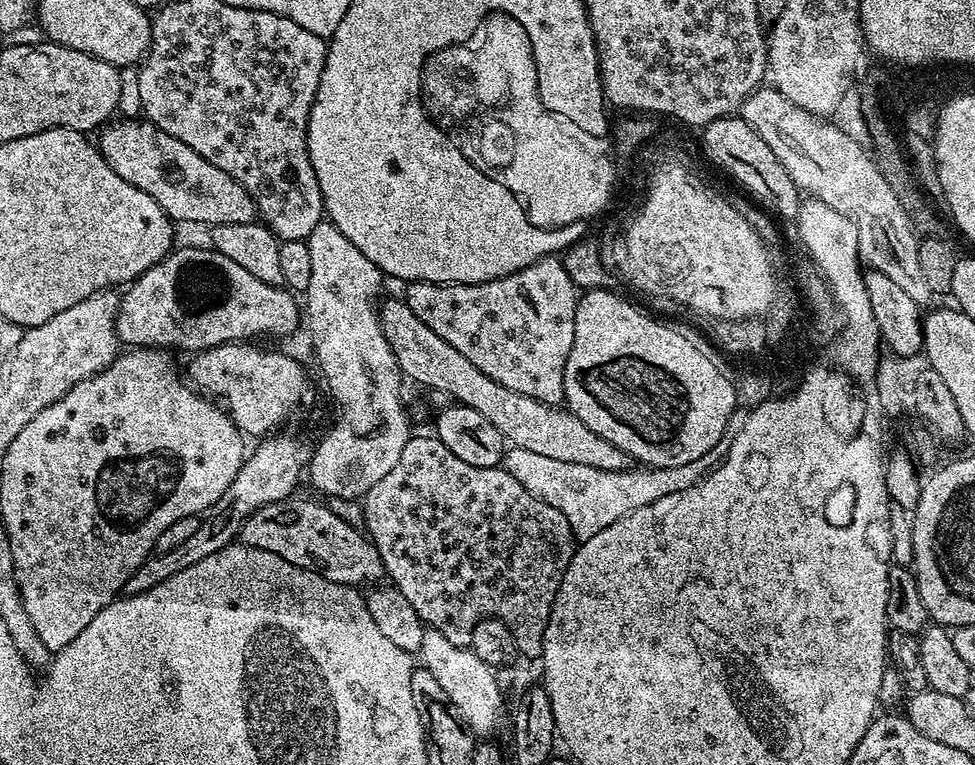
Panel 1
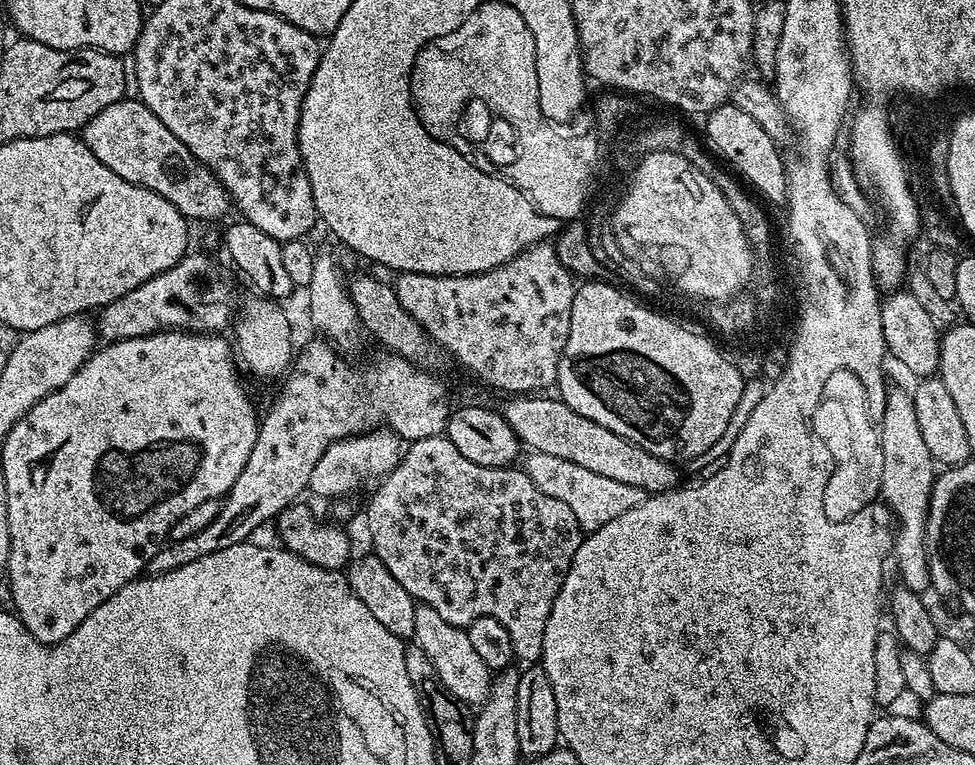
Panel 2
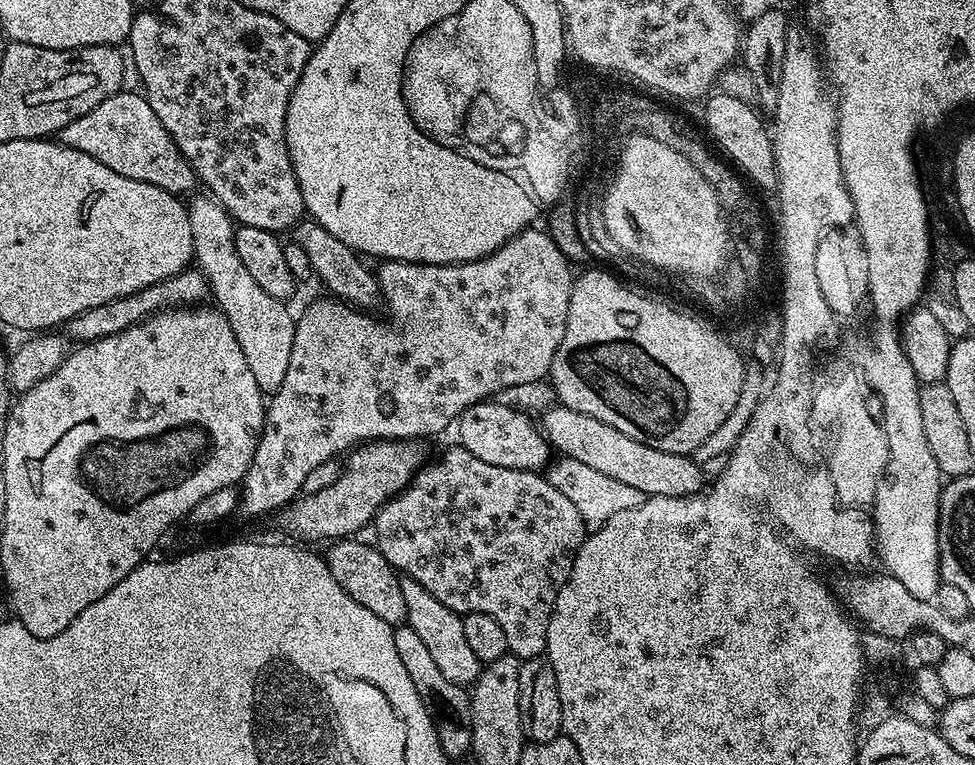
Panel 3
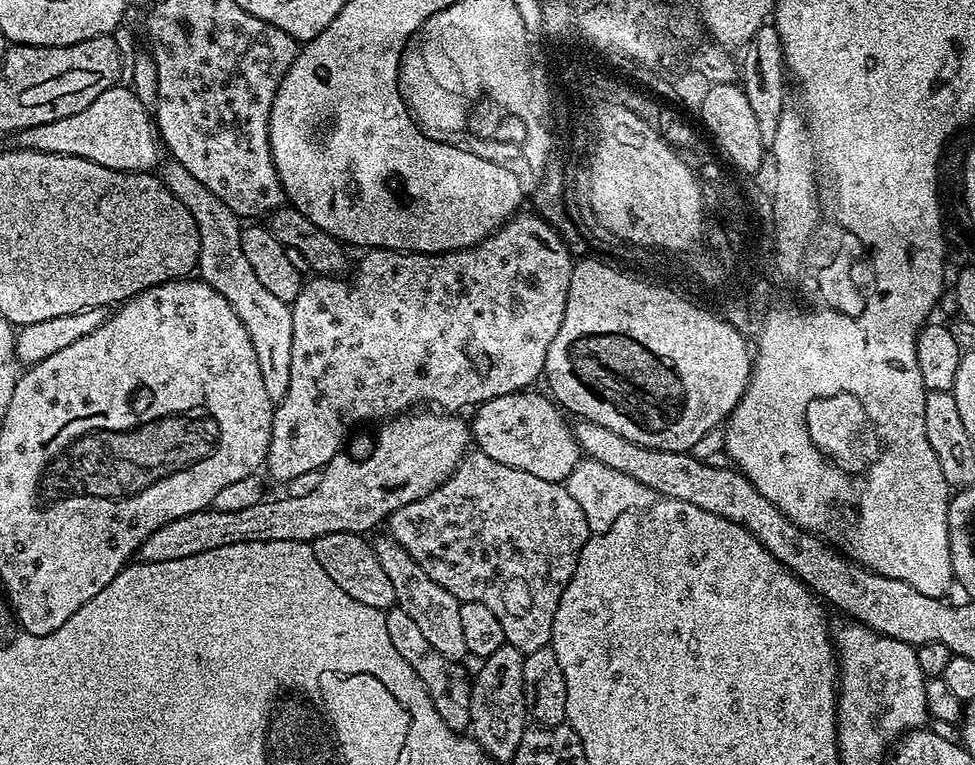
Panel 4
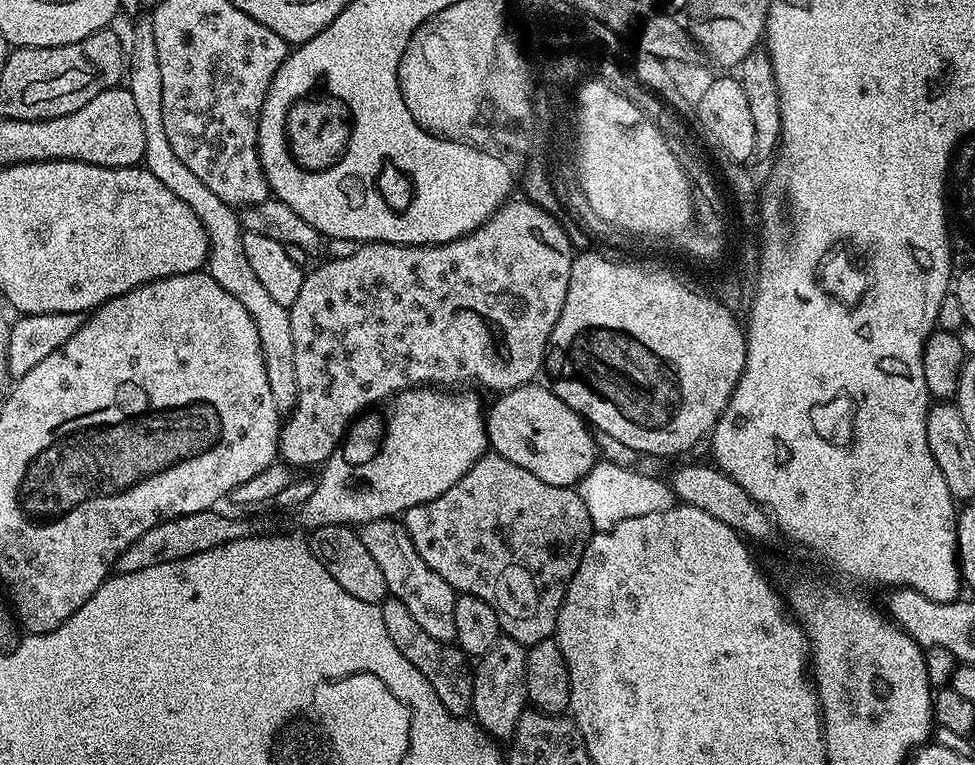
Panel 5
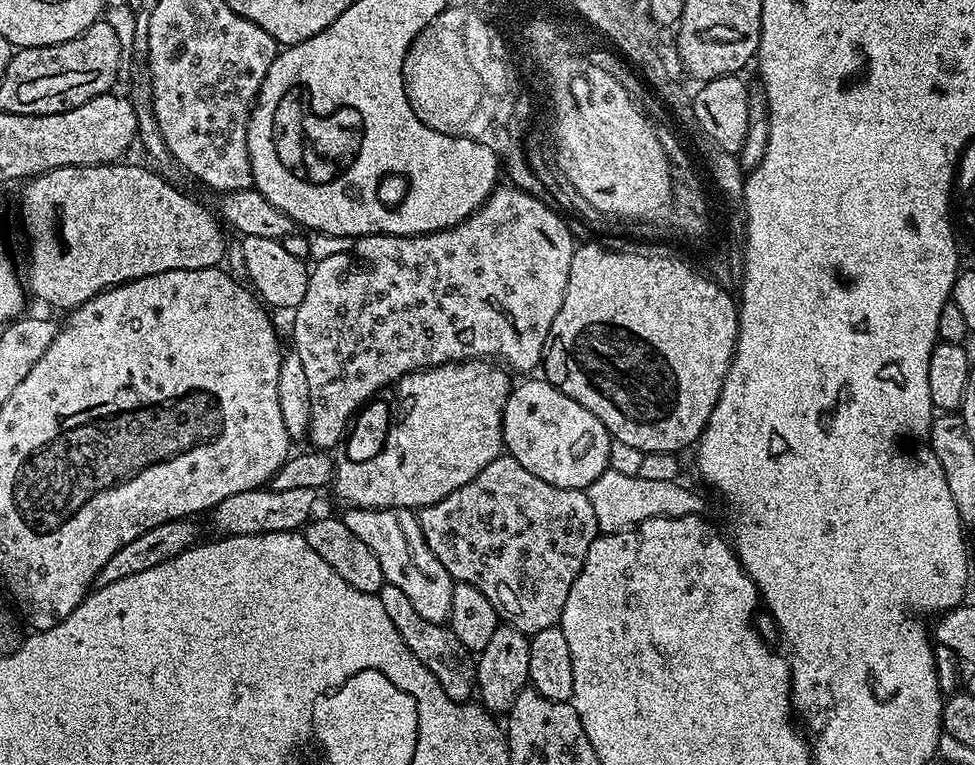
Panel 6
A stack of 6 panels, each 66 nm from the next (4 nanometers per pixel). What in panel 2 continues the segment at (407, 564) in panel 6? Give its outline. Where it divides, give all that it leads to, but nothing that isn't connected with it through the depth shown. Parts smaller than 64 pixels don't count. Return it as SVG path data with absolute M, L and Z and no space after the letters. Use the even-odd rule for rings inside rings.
M420 604L414 614L414 644L423 650L430 662L434 662L434 670L438 670L438 678L446 682L446 690L450 690L450 694L468 706L483 704L488 697L488 688L492 685L493 673L474 651L465 629L446 622L446 618L442 618L435 610L430 610L430 606Z

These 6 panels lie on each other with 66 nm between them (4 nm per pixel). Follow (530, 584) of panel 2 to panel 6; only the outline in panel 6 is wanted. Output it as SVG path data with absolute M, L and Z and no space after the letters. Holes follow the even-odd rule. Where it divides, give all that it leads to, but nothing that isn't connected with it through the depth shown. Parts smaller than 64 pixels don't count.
M501 454L498 458L494 458L494 462L490 462L490 466L486 466L486 470L482 470L482 474L478 474L470 482L466 482L466 486L454 490L454 494L442 498L437 504L419 509L418 519L422 526L422 534L426 538L426 546L430 546L430 550L434 550L434 558L438 558L438 562L442 562L442 566L446 566L453 581L469 584L482 590L482 594L486 594L486 598L490 598L490 602L496 607L501 621L525 634L555 628L559 625L562 606L566 606L566 594L570 594L570 586L574 586L574 578L578 578L578 574L582 570L582 562L586 562L586 550L590 550L590 546L596 541L598 535L594 506L590 506L587 491L578 488L550 486L550 482L542 482L542 478L530 474L530 470L526 470L526 466L522 466L522 462L518 462L513 456L507 454Z

